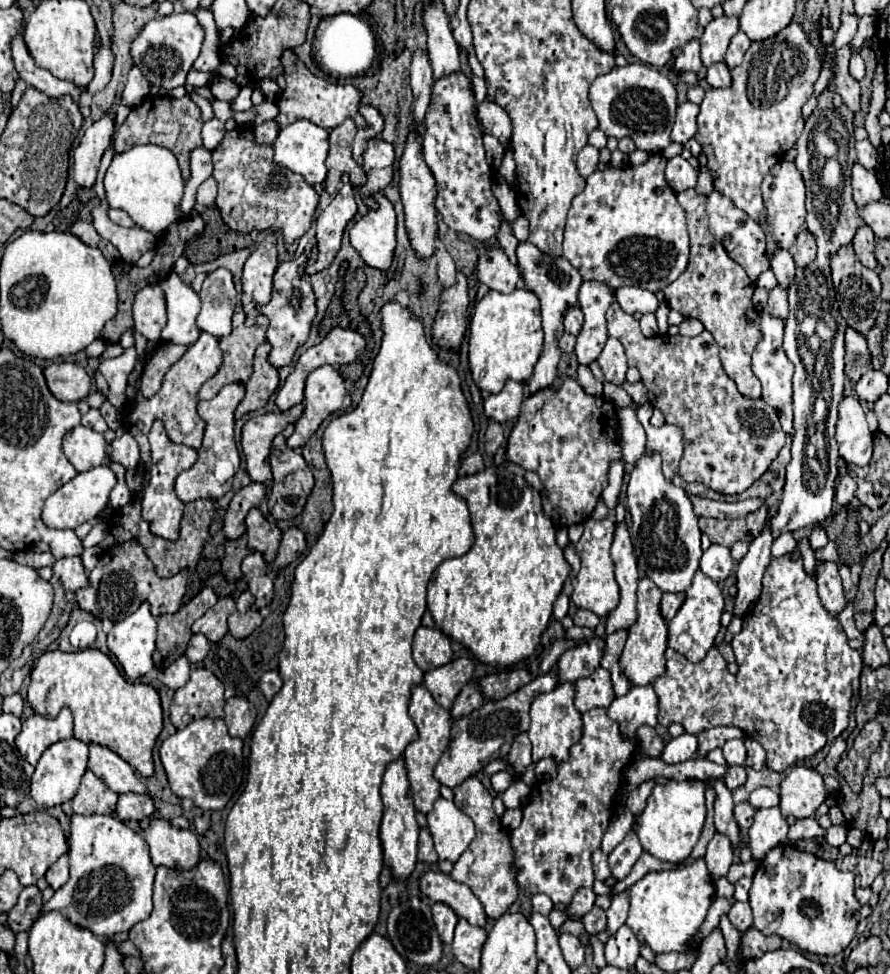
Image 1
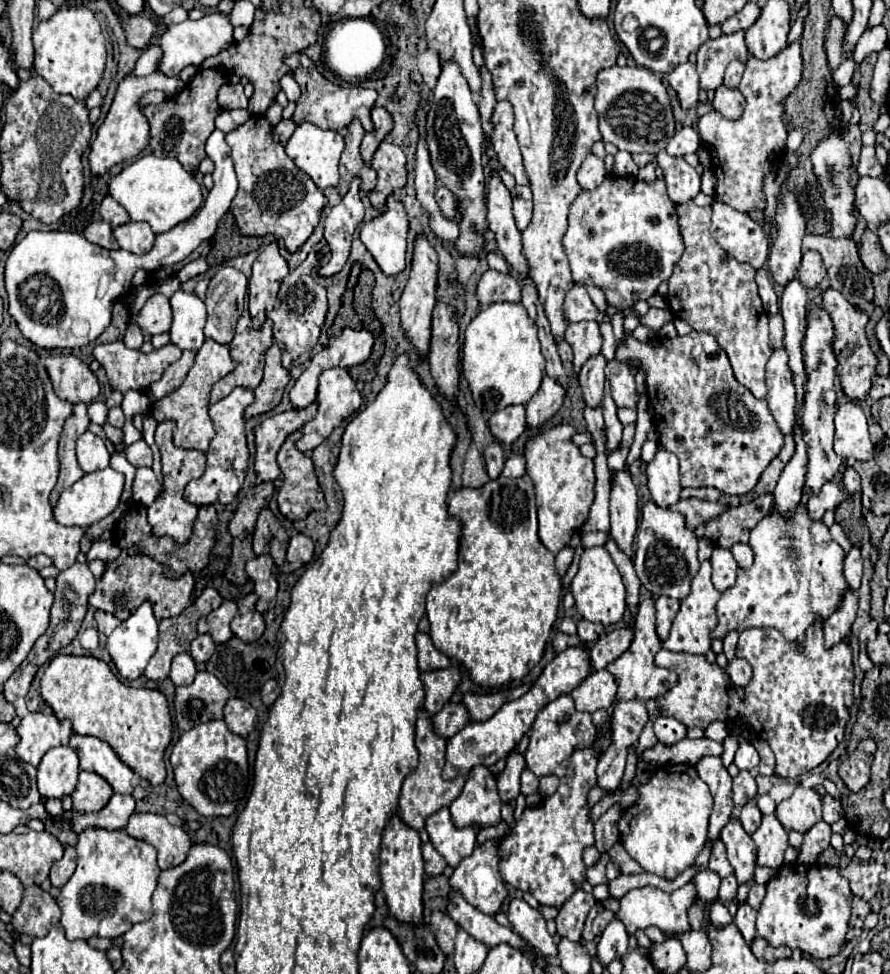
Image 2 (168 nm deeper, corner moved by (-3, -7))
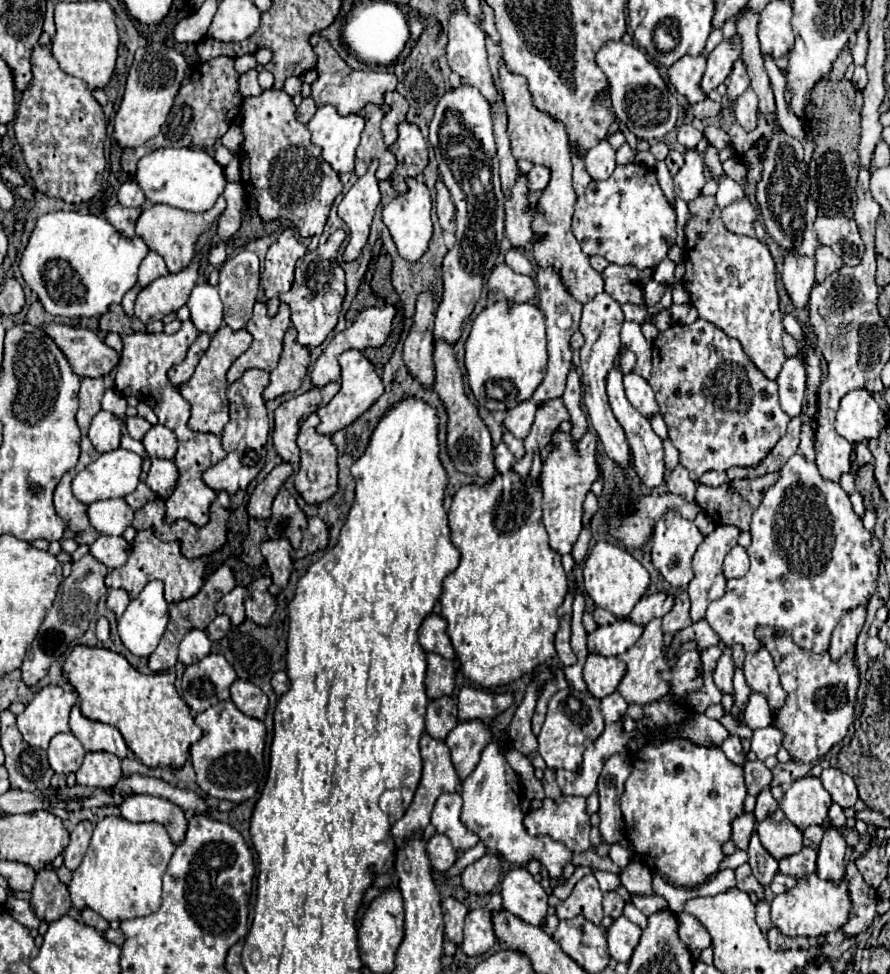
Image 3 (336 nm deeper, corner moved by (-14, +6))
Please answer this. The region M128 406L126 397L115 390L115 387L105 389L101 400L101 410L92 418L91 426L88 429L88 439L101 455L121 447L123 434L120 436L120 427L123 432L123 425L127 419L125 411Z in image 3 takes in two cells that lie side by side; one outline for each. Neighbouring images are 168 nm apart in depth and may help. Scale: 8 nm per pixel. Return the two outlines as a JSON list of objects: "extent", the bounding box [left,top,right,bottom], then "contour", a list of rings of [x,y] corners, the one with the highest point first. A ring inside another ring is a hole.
[{"extent":[101,387,128,425],"contour":[[[115,387],[105,389],[101,400],[101,409],[114,414],[118,420],[121,420],[122,425],[124,425],[127,419],[125,411],[128,406],[126,397],[120,394],[118,390],[115,390]]]},{"extent":[88,409,123,455],"contour":[[[101,409],[100,412],[92,418],[91,426],[88,429],[88,439],[90,440],[90,443],[92,443],[92,446],[96,448],[96,451],[101,455],[116,450],[116,448],[121,447],[123,438],[123,434],[120,436],[120,427],[122,427],[123,432],[121,420],[118,420],[118,418],[116,418],[114,414],[111,414],[110,411]]]}]

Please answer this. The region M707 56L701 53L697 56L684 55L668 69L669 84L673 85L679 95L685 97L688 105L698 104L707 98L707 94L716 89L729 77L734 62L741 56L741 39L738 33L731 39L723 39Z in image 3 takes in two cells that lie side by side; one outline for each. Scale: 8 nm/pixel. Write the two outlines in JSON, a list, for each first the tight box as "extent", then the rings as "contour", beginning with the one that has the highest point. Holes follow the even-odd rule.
[{"extent":[701,33,741,95],"contour":[[[738,33],[731,39],[721,38],[721,41],[706,56],[707,65],[701,80],[701,88],[706,95],[729,77],[734,62],[741,56],[741,39]]]},{"extent":[668,53,707,105],"contour":[[[703,53],[697,56],[684,55],[668,69],[669,84],[673,85],[679,95],[685,97],[688,105],[698,104],[707,98],[701,80],[707,65]]]}]

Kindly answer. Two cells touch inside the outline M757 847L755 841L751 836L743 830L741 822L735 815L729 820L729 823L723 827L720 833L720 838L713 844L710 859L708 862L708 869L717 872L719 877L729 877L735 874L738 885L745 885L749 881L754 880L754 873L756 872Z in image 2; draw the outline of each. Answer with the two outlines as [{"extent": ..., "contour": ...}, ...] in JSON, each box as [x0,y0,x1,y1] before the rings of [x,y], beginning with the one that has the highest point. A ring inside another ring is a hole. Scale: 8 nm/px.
[{"extent":[720,815,757,885],"contour":[[[732,815],[729,823],[723,827],[720,839],[725,842],[727,860],[733,867],[738,885],[753,881],[756,872],[757,847],[735,815]]]},{"extent":[708,838,734,878],"contour":[[[720,838],[713,844],[708,869],[717,872],[721,878],[729,877],[729,875],[734,874],[733,867],[731,863],[729,863],[729,860],[727,860],[725,842],[721,841]]]}]

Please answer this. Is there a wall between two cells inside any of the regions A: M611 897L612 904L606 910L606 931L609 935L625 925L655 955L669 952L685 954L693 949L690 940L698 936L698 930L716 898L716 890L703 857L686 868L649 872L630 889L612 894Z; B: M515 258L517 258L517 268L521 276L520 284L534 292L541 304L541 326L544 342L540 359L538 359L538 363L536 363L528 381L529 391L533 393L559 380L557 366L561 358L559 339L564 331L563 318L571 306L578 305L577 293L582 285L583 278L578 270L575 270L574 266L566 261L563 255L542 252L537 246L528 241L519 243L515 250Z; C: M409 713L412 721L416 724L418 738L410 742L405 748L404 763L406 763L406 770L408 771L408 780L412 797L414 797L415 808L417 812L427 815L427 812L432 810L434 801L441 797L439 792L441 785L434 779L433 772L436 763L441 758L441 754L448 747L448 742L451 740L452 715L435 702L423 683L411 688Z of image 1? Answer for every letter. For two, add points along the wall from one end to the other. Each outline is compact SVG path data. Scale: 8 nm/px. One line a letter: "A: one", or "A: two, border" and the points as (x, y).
A: two, border (628, 889), (629, 905), (627, 916), (624, 920), (625, 924)
B: one
C: one

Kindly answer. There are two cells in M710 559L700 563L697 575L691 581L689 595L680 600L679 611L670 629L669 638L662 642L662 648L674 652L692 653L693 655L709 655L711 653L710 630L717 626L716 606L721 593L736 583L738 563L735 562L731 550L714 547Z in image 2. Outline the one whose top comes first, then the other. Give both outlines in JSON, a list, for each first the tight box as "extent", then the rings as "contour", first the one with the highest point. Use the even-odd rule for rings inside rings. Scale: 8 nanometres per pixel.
[{"extent":[711,547,738,593],"contour":[[[714,547],[711,555],[712,583],[717,591],[724,593],[736,583],[738,563],[735,562],[731,550]]]},{"extent":[662,559,721,655],"contour":[[[707,559],[700,563],[697,575],[691,581],[689,595],[680,600],[679,611],[670,629],[669,638],[662,642],[662,648],[674,652],[692,653],[693,655],[709,655],[711,653],[710,630],[717,626],[718,617],[716,606],[721,598],[721,592],[717,591],[712,583],[712,564]]]}]

